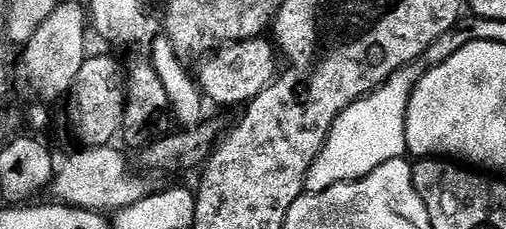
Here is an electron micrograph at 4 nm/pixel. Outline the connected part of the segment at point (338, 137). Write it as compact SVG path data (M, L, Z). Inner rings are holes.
M410 65L397 71L370 95L356 99L336 119L329 140L310 171L308 186L313 191L322 191L336 183L346 183L348 179L362 179L367 173L379 169L379 165L406 154L407 120L411 115L411 100L419 78L417 69Z

